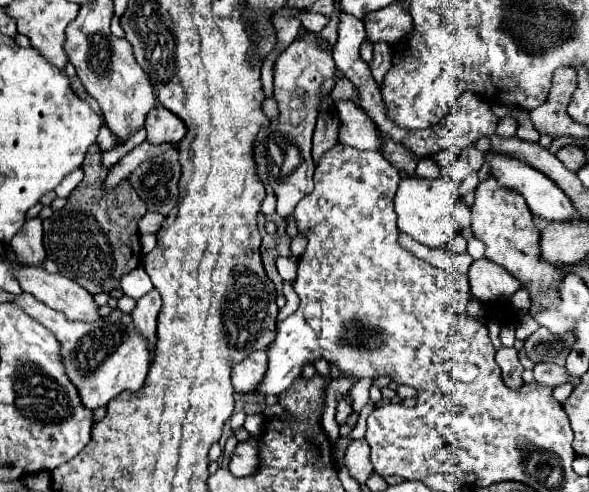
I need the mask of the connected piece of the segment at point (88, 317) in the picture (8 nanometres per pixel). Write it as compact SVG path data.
M16 263L16 277L22 291L32 293L44 305L64 313L70 321L98 321L98 305L82 285L56 273L50 275L44 269L22 267Z

